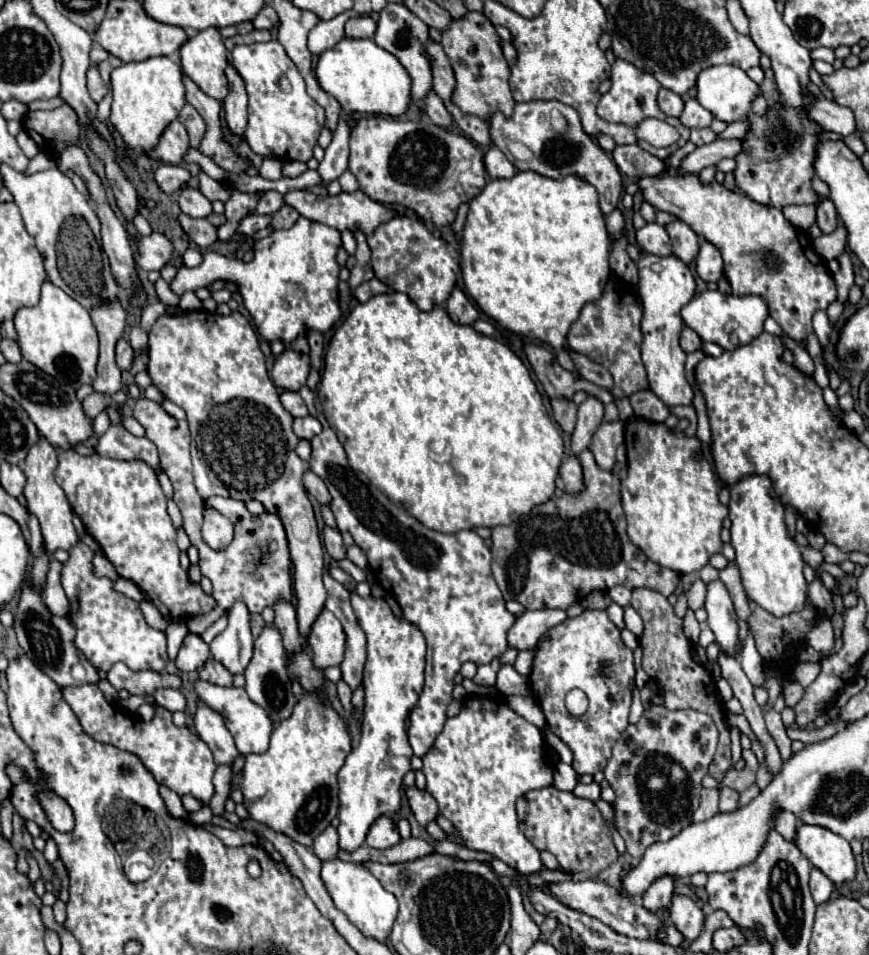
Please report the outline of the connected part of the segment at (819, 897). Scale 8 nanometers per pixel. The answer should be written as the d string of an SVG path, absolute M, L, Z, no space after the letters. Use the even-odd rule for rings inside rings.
M814 867L812 873L810 873L810 891L812 891L812 899L814 899L816 903L824 903L824 901L830 899L832 889L834 889L832 881L830 881L820 869Z

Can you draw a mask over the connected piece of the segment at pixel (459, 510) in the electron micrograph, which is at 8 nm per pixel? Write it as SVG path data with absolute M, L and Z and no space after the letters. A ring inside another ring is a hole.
M382 293L366 303L358 303L346 321L334 331L328 345L317 396L322 400L323 414L328 423L336 429L336 435L346 449L350 467L362 471L382 493L386 493L394 503L404 505L406 511L418 519L424 527L440 533L456 533L474 527L496 527L510 525L514 517L530 513L534 505L546 503L554 495L554 479L564 455L562 435L548 417L542 397L526 369L526 365L502 343L492 337L478 335L470 325L456 325L450 321L444 307L434 307L432 311L420 311L404 293Z

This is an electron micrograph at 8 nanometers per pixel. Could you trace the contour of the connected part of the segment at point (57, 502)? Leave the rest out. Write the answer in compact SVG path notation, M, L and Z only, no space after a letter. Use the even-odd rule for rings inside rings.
M40 437L38 445L30 447L30 453L26 455L26 461L22 463L22 469L28 477L28 483L24 487L24 497L28 501L26 509L38 517L40 527L42 527L44 545L46 545L48 553L54 553L56 549L68 551L78 543L78 533L76 533L74 523L72 523L72 507L70 507L62 487L54 481L56 467L58 467L58 453L44 437Z

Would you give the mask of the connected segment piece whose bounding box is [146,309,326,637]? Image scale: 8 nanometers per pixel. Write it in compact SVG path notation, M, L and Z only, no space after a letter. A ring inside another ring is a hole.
M190 311L182 315L162 315L150 329L148 347L148 375L152 385L172 403L180 405L190 423L194 449L194 485L198 495L206 501L212 495L232 497L232 499L258 499L266 511L278 515L286 527L290 555L294 563L294 595L296 595L296 617L302 637L308 637L312 623L324 609L326 589L322 585L324 573L324 549L320 541L320 531L316 525L312 503L302 485L302 475L310 469L306 461L296 455L298 437L292 431L294 417L282 407L278 389L266 373L266 361L260 351L258 335L244 315L230 313L228 317L210 311Z

